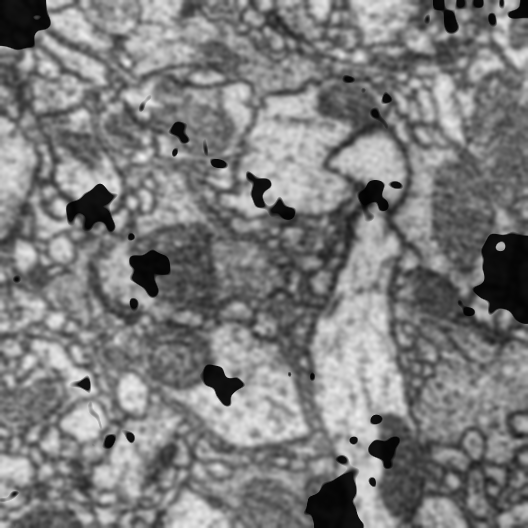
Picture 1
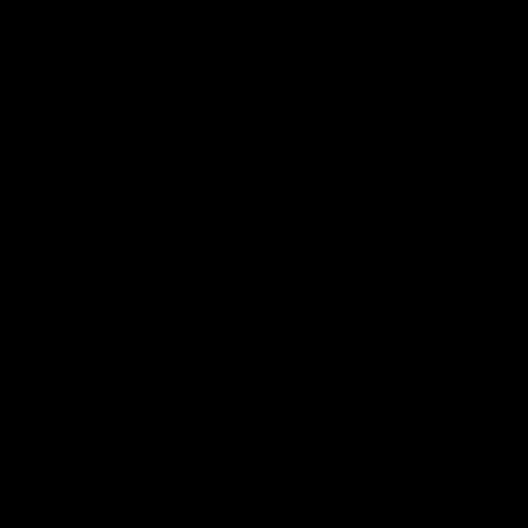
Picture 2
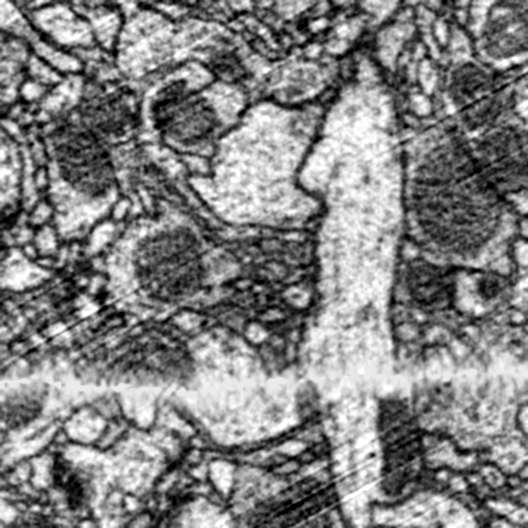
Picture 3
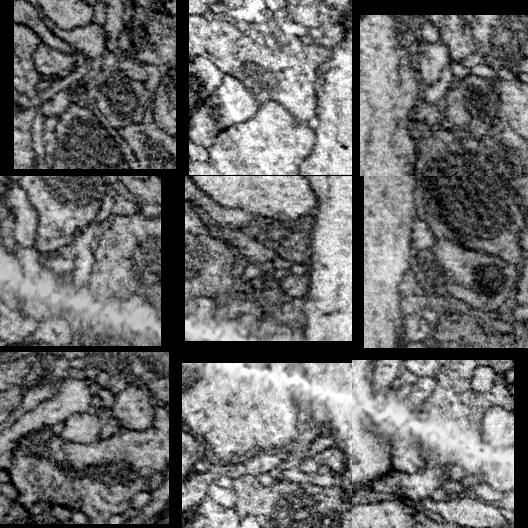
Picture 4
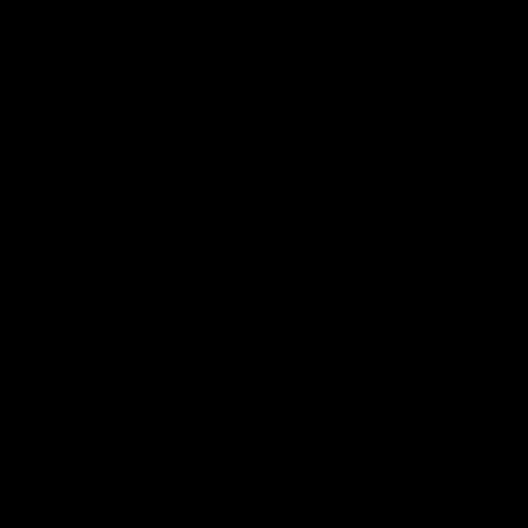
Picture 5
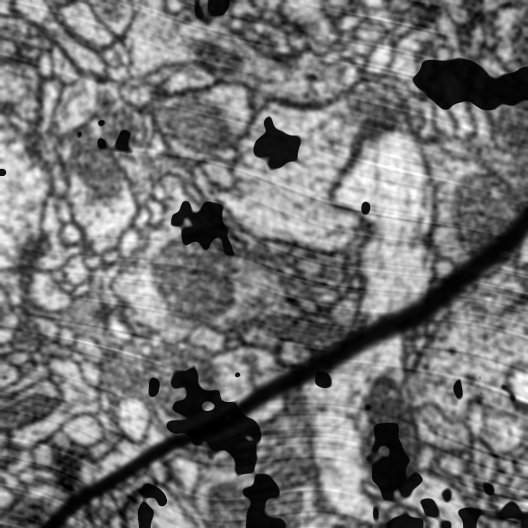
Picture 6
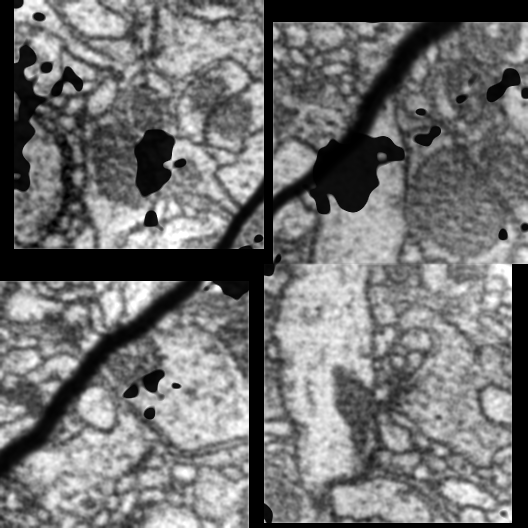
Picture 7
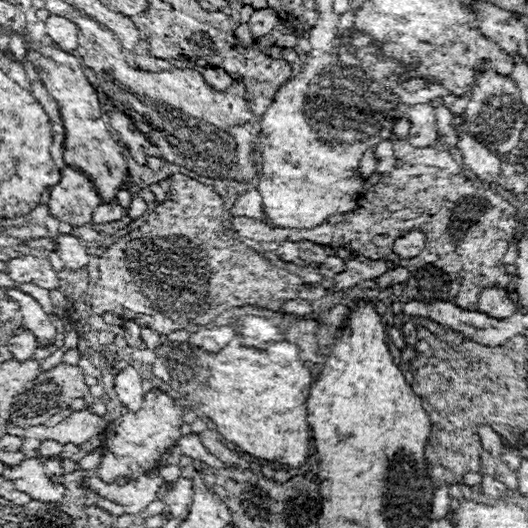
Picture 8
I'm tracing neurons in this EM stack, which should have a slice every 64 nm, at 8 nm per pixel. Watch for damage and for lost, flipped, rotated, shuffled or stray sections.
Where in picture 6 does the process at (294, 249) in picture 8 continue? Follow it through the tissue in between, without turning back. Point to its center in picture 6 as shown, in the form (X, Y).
(308, 268)

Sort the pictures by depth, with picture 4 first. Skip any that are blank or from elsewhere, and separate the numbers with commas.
4, 7, 3, 6, 1, 8

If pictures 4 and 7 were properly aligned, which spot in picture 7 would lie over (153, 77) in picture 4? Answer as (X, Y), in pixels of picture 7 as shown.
(178, 87)

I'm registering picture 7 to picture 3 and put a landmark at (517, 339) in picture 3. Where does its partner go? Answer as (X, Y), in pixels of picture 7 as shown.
(493, 318)

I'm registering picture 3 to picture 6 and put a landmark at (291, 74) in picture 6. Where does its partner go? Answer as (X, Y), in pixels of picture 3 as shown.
(280, 68)

